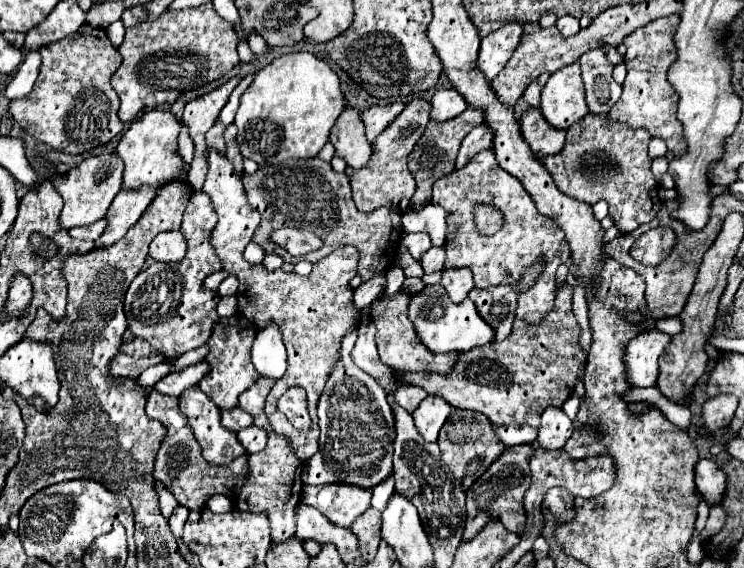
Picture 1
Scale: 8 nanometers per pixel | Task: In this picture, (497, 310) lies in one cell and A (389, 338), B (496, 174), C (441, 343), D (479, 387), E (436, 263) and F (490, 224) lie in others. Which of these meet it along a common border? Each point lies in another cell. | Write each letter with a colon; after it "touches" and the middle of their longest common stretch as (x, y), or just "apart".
A: apart
B: touches (495, 286)
C: touches (482, 317)
D: touches (508, 335)
E: apart
F: apart

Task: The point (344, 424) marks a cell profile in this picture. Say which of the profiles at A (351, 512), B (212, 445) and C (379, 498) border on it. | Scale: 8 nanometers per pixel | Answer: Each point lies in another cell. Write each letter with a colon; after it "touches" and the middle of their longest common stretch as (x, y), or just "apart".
A: touches (339, 482)
B: apart
C: touches (382, 481)

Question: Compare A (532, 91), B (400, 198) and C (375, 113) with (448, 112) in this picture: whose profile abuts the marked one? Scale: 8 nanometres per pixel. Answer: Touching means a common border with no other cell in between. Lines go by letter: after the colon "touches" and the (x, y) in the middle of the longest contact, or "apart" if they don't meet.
A: apart
B: touches (430, 110)
C: apart

